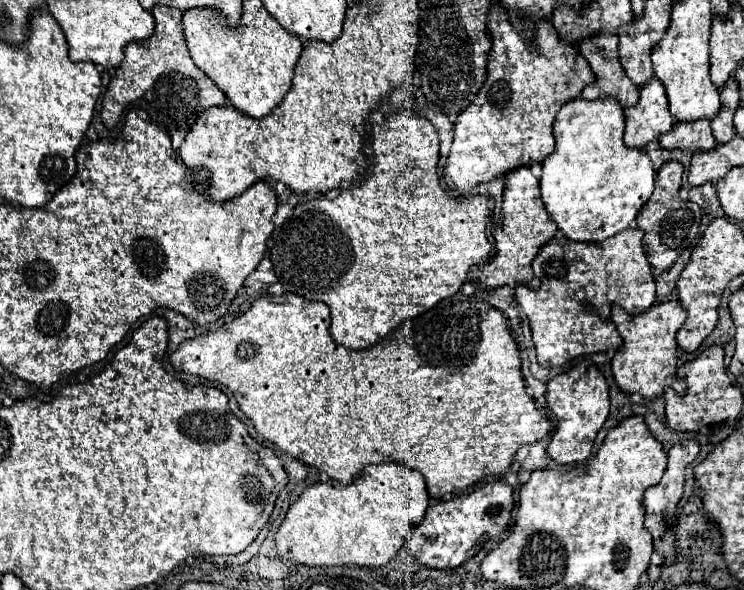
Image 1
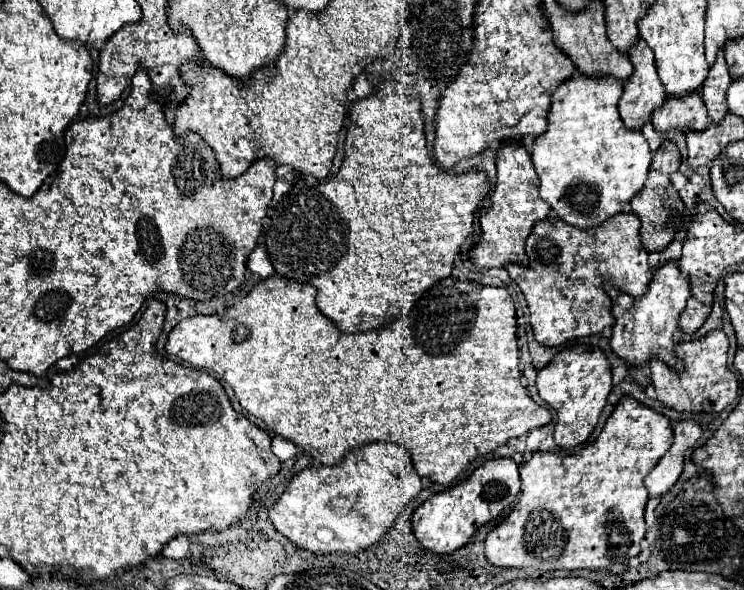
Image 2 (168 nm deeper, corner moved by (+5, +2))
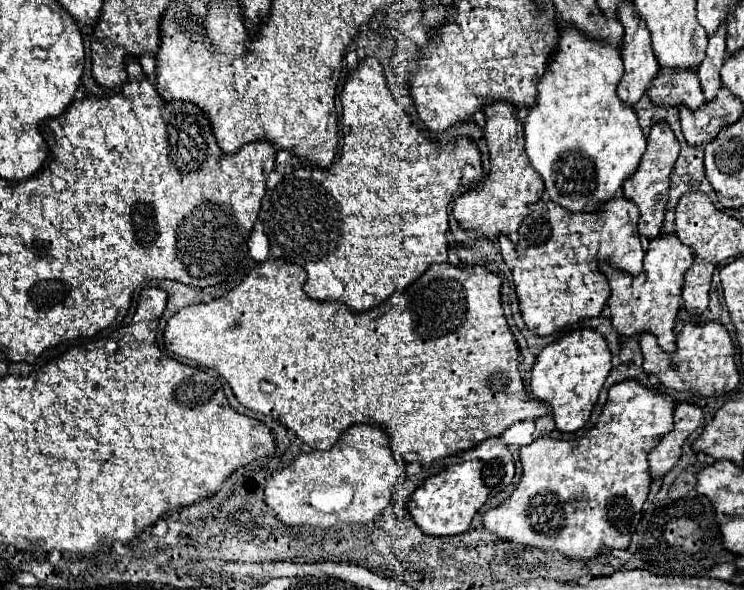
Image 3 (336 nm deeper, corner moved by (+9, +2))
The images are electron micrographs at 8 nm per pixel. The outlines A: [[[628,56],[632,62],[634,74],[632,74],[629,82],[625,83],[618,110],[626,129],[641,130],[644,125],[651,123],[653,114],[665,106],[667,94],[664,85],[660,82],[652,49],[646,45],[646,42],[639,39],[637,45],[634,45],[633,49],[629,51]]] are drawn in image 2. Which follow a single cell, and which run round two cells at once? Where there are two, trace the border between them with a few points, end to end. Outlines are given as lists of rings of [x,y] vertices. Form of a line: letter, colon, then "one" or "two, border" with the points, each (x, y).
A: one

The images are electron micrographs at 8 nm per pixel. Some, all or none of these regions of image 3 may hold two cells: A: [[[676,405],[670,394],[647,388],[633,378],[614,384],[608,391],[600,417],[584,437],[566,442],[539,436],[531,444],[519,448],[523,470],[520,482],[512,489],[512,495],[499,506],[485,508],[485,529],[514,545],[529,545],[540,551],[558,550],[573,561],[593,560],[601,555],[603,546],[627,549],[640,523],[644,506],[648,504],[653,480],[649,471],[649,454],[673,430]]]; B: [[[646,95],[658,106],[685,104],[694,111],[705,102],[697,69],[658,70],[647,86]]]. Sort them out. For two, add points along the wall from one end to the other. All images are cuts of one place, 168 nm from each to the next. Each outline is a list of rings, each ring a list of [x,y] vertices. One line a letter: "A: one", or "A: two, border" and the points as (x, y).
A: one
B: one

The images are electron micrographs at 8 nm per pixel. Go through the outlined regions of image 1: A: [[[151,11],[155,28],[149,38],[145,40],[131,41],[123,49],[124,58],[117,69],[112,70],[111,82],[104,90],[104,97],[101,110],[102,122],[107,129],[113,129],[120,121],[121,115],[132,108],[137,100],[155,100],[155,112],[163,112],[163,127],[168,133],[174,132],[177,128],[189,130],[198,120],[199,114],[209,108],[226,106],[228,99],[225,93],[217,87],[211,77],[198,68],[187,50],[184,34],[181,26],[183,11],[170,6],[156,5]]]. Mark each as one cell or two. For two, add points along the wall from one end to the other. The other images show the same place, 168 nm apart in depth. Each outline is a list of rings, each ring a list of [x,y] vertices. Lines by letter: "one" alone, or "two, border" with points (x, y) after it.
A: one

